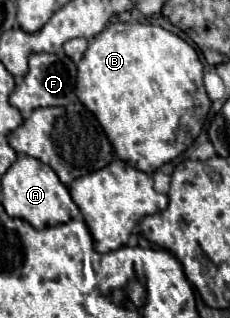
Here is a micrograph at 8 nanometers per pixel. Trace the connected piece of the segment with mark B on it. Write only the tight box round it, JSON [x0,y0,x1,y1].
[76,23,210,175]

